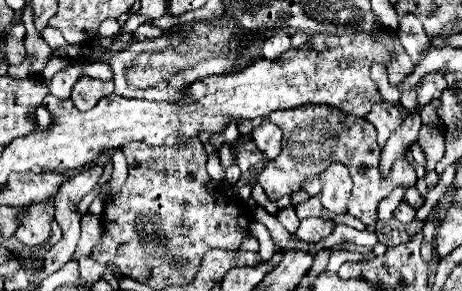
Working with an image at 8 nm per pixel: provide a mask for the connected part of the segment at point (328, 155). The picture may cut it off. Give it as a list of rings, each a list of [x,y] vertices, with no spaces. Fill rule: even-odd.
[[[306,104],[304,108],[272,112],[270,120],[276,126],[280,126],[284,132],[284,146],[280,156],[268,162],[264,172],[258,178],[258,184],[264,188],[266,196],[272,202],[276,202],[280,196],[302,190],[302,182],[308,176],[316,176],[324,172],[330,162],[340,162],[348,166],[352,182],[354,182],[352,194],[348,198],[348,214],[352,214],[366,226],[374,226],[378,222],[378,212],[376,212],[378,202],[386,198],[394,188],[410,188],[416,184],[416,174],[410,168],[406,156],[402,156],[396,162],[394,172],[390,172],[386,178],[380,176],[378,172],[380,146],[376,144],[376,128],[366,118],[344,116],[344,112],[336,112],[336,108]]]

